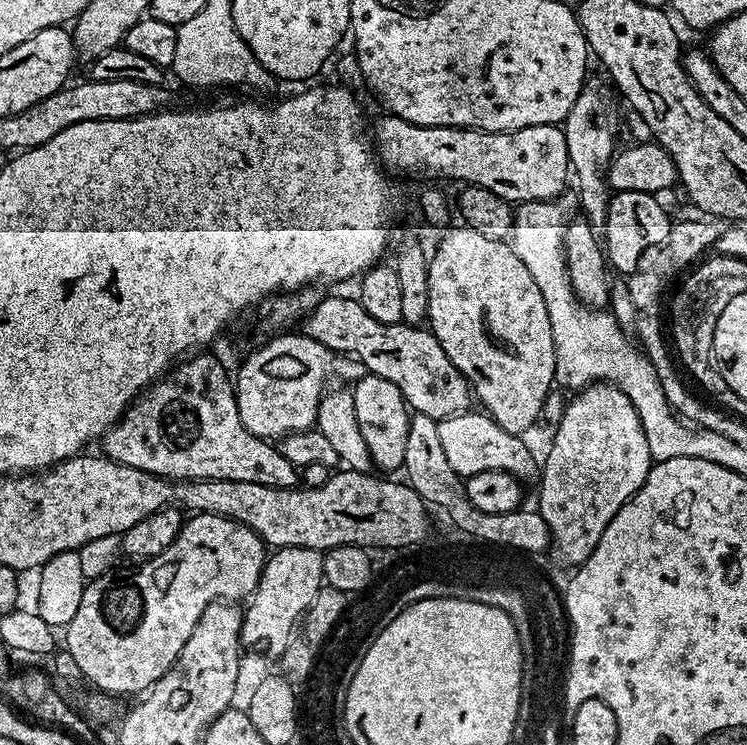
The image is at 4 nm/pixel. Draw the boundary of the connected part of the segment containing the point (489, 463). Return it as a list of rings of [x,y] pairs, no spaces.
[[[469,410],[451,416],[438,423],[438,439],[442,442],[442,451],[446,453],[446,462],[462,478],[482,474],[486,470],[498,470],[516,477],[521,482],[535,477],[538,472],[538,456],[528,449],[523,435],[507,432],[498,426],[491,416],[480,410]]]

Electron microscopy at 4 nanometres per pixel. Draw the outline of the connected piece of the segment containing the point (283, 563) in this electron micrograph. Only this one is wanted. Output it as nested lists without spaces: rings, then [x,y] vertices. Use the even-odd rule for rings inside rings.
[[[277,548],[264,561],[256,591],[243,609],[240,643],[248,650],[284,651],[300,617],[324,584],[324,552],[319,548]]]

